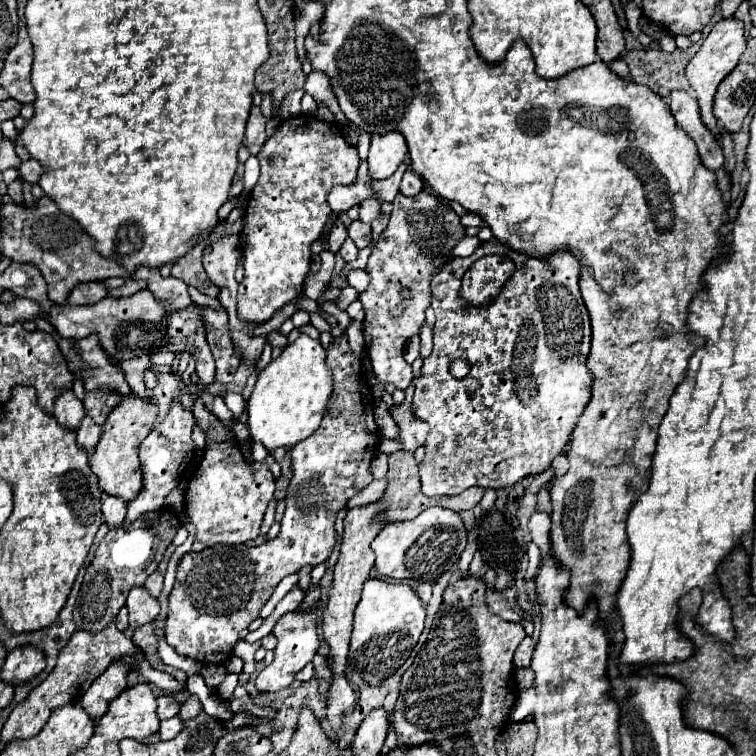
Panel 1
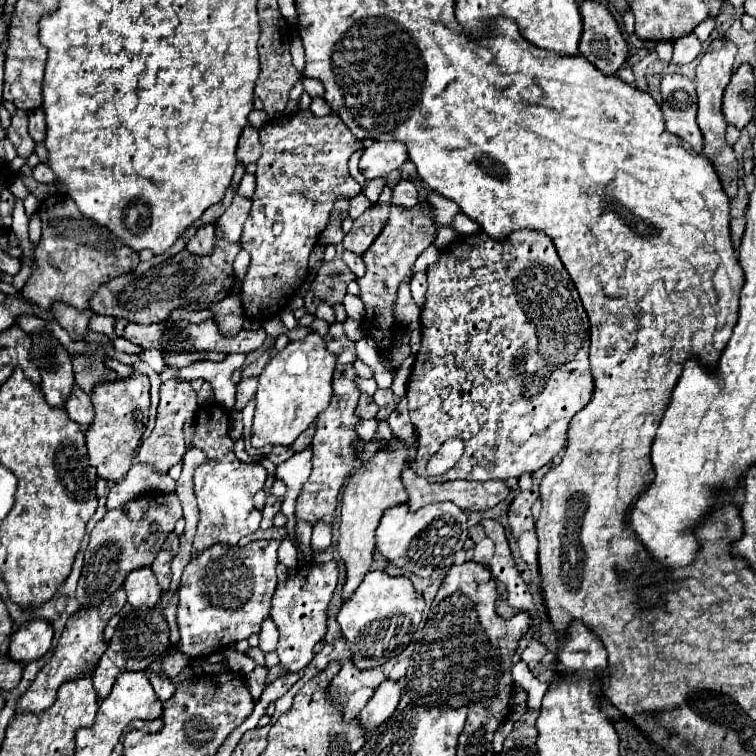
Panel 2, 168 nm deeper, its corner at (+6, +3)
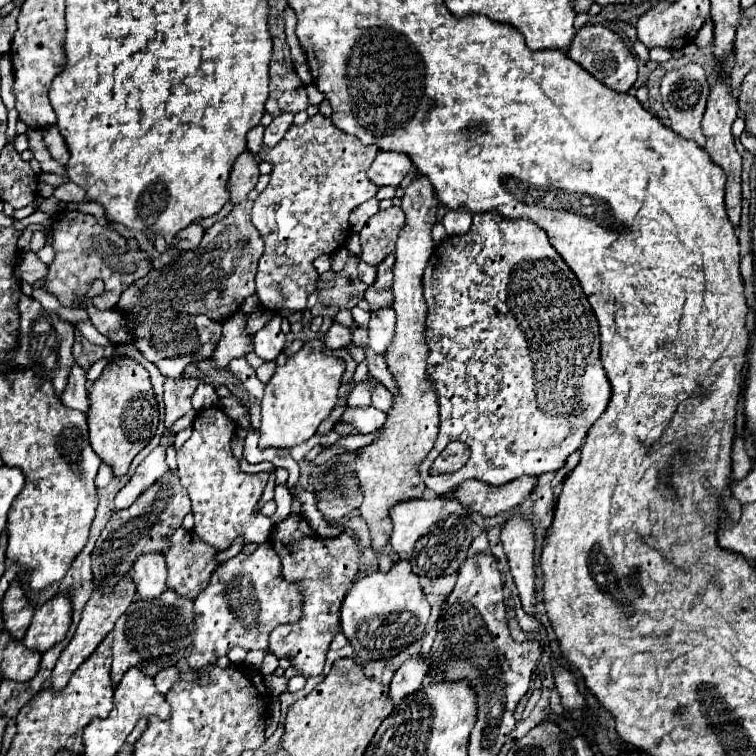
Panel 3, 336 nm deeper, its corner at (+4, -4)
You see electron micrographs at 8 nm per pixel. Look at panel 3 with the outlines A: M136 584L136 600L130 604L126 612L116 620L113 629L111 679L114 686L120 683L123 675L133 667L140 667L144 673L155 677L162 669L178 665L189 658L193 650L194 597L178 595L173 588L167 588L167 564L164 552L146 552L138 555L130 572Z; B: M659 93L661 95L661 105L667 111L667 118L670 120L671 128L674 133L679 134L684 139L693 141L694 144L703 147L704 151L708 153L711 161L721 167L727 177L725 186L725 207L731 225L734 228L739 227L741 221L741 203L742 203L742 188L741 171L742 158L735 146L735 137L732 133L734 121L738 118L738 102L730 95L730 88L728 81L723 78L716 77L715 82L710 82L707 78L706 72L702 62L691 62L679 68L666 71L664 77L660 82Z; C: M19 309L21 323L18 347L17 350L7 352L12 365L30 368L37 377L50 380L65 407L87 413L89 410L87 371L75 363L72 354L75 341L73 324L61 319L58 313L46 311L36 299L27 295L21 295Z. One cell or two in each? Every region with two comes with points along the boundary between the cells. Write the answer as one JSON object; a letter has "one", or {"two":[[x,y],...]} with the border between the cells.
{"A":{"two":[[167,588],[157,596],[136,599]]},"B":{"two":[[712,83],[700,122],[701,133],[705,139],[703,146]]},"C":{"two":[[74,362],[71,365],[65,387],[60,396]]}}

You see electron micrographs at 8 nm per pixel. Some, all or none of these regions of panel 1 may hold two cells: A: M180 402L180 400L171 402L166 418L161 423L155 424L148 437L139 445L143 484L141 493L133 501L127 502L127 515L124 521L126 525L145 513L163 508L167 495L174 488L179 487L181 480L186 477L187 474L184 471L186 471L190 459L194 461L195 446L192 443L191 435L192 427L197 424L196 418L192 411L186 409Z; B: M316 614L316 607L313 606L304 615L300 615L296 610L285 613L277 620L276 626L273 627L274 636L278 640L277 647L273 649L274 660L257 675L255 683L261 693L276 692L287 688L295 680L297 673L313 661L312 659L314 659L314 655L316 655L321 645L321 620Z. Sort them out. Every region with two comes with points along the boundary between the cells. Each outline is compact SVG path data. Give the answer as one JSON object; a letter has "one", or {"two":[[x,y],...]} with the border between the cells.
{"A":"one","B":"one"}

